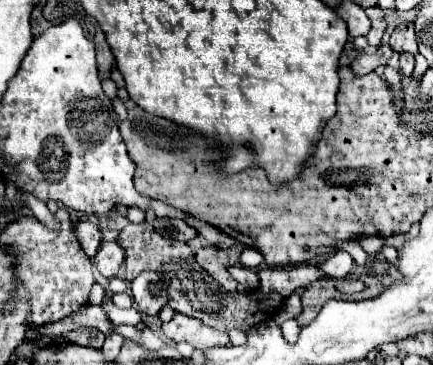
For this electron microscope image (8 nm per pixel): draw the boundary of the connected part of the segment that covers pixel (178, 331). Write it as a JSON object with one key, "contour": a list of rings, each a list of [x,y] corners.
{"contour":[[[176,313],[170,323],[162,323],[162,331],[172,341],[186,341],[198,349],[212,345],[230,345],[228,333],[204,325],[200,319]]]}

